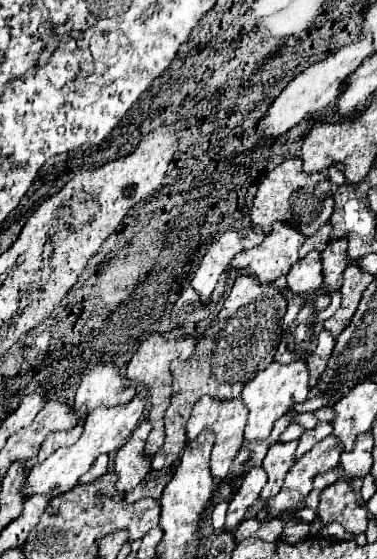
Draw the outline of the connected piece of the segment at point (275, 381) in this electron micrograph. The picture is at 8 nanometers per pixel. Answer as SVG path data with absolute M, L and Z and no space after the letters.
M297 360L291 364L271 362L251 382L247 382L243 386L243 392L241 392L241 402L249 410L249 420L245 426L245 440L247 442L267 440L275 420L281 418L295 404L307 400L307 396L309 396L309 384L307 382L309 382L309 374L307 374L307 366L303 360Z

